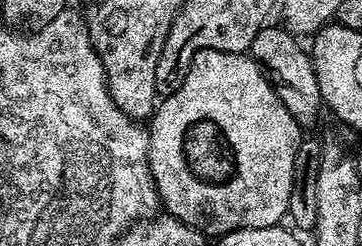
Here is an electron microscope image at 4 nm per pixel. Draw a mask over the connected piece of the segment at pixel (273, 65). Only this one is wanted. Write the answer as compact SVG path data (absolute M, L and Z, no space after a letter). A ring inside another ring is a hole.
M264 25L263 29L257 32L257 36L253 36L249 53L269 85L277 92L281 104L285 104L289 116L297 120L300 128L307 128L313 125L318 120L319 113L324 113L325 110L311 55L304 47L303 50L299 47L300 39L296 35L290 34L282 25L271 25Z

